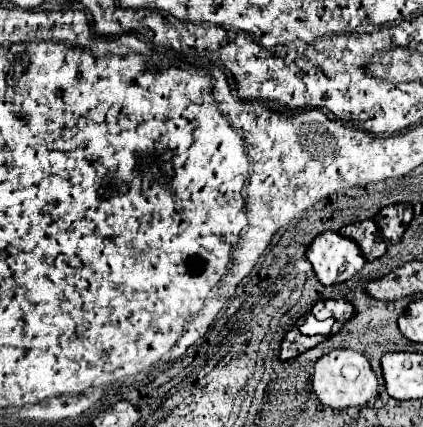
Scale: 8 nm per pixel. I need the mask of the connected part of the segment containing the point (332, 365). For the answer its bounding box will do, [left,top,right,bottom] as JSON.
[312,349,378,409]

